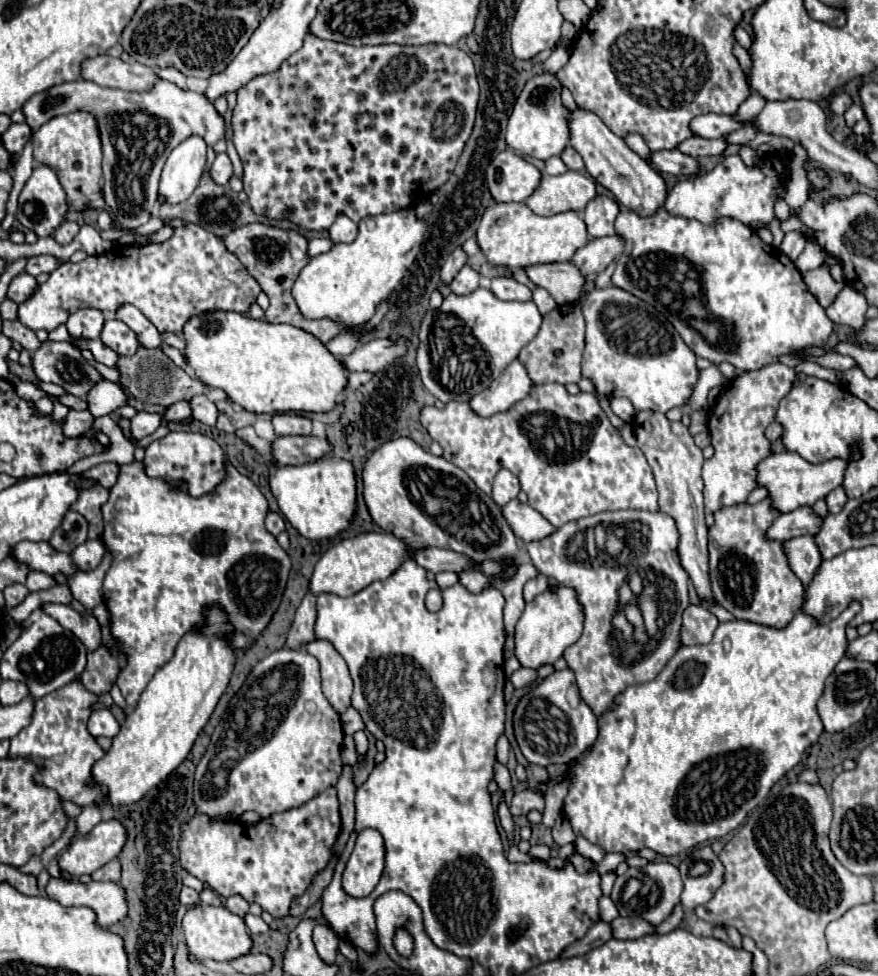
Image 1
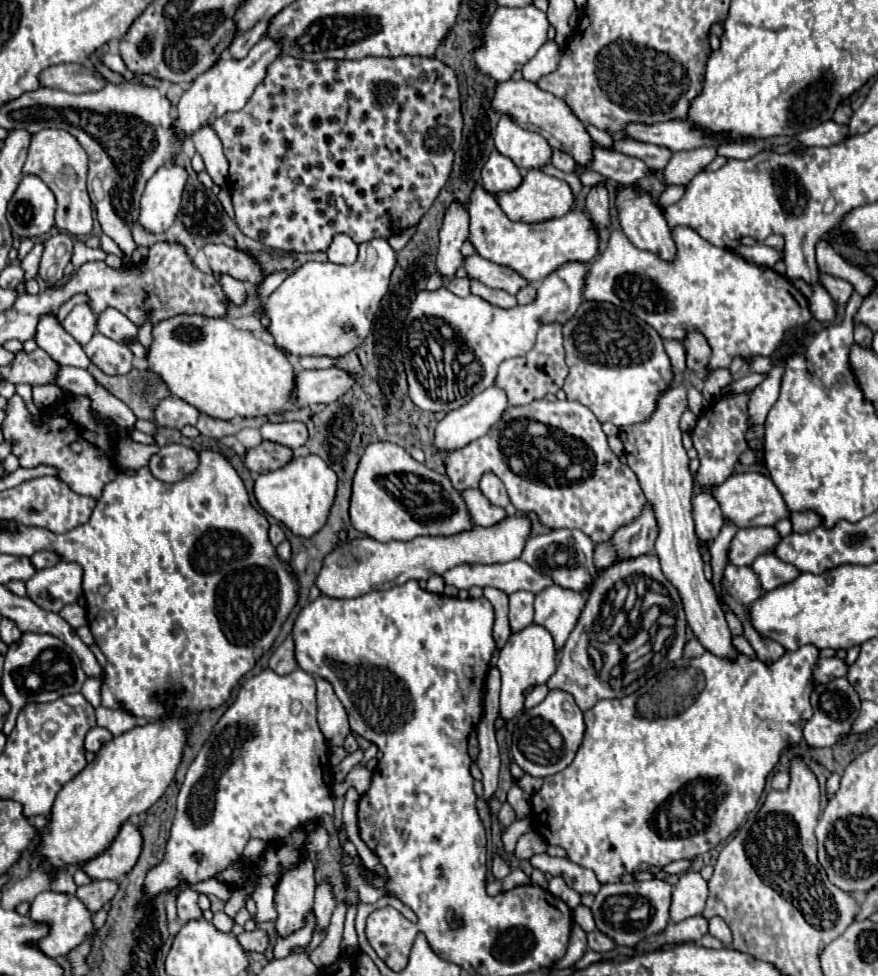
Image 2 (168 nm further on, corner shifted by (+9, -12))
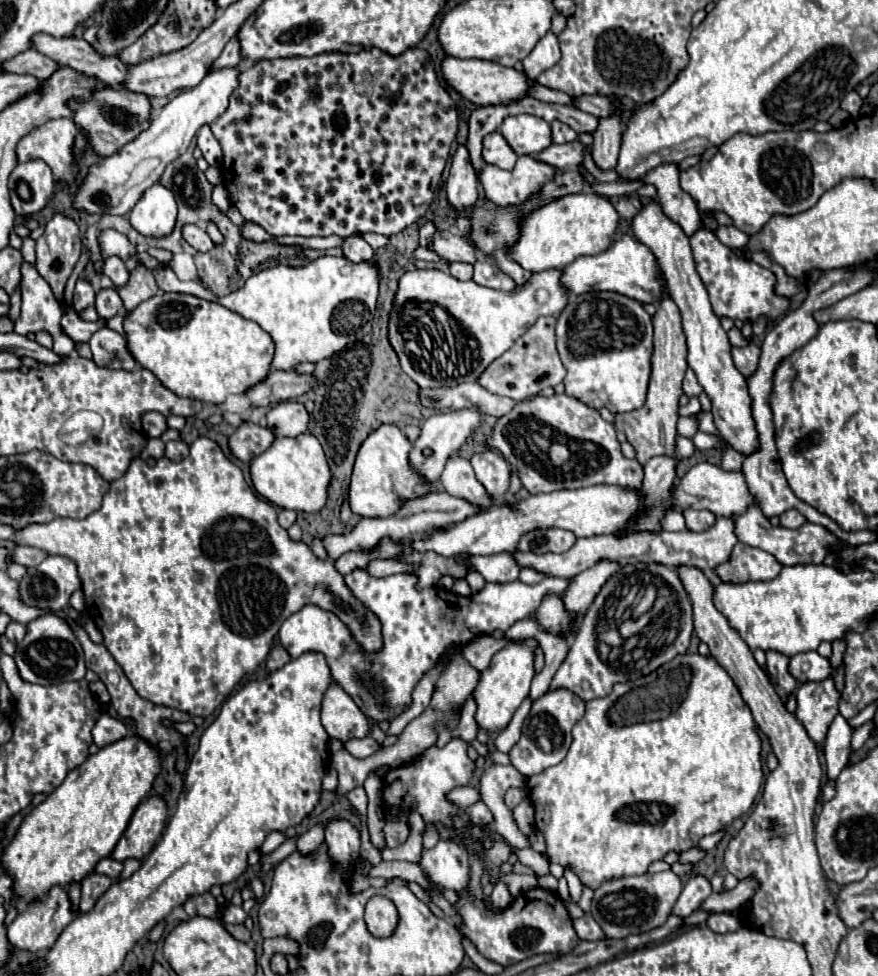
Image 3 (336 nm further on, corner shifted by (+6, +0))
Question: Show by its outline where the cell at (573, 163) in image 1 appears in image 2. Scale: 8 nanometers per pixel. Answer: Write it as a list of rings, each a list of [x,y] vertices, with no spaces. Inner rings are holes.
[[[554,150],[554,154],[552,154],[552,166],[556,166],[558,170],[564,170],[564,172],[574,172],[576,162],[574,162],[574,158],[570,154],[566,154],[562,150]]]

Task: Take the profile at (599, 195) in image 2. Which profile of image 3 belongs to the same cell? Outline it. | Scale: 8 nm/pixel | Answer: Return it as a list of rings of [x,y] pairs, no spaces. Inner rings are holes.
[[[601,118],[599,120],[599,128],[593,136],[593,160],[595,166],[603,172],[613,170],[617,166],[617,158],[619,158],[619,148],[621,148],[621,134],[623,134],[623,126],[619,122],[619,118]]]

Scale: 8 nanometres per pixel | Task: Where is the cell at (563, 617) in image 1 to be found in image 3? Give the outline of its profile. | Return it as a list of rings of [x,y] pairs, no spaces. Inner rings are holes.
[[[527,638],[527,640],[521,640],[521,642],[511,642],[503,650],[499,650],[493,656],[489,668],[485,668],[481,672],[479,684],[473,690],[473,696],[477,700],[475,720],[487,732],[503,730],[509,724],[509,720],[513,718],[513,714],[519,708],[519,704],[523,702],[523,698],[529,694],[529,684],[535,676],[533,660],[535,660],[537,648],[539,648],[539,642],[535,638]]]

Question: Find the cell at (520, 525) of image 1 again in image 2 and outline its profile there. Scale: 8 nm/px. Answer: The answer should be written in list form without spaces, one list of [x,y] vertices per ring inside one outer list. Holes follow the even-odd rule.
[[[466,488],[460,492],[460,496],[466,502],[470,520],[478,526],[492,526],[494,522],[500,522],[506,516],[504,508],[490,504],[488,498],[478,488]]]

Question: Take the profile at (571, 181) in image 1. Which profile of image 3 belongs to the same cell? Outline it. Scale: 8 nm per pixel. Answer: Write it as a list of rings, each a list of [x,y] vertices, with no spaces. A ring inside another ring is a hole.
[[[519,156],[513,170],[501,170],[487,164],[479,174],[479,182],[485,198],[497,206],[521,206],[527,202],[549,178],[557,174],[557,168],[537,162],[533,156]]]

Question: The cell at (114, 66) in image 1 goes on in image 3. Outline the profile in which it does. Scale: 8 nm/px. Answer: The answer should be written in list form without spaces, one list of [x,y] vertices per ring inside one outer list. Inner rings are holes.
[[[29,48],[21,54],[17,54],[15,58],[7,60],[3,64],[5,72],[15,72],[15,74],[31,74],[39,80],[47,80],[53,76],[53,72],[57,72],[61,68],[59,62],[53,62],[51,58],[45,58],[45,54]]]

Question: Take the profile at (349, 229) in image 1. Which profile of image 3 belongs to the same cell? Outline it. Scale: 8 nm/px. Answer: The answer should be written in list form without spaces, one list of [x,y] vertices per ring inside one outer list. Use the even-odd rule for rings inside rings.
[[[351,234],[349,238],[343,238],[341,250],[343,250],[343,256],[349,258],[351,262],[363,262],[363,260],[371,260],[375,256],[373,248],[357,234]]]

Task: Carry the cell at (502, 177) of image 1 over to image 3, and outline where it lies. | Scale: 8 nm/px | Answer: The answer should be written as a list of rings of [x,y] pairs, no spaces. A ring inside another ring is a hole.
[[[491,132],[483,138],[483,160],[503,170],[513,170],[517,162],[517,154],[501,136],[501,132]]]

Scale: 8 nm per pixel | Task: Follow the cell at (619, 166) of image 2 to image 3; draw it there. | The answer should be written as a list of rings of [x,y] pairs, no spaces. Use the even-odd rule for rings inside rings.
[[[575,140],[575,142],[569,142],[569,144],[561,144],[561,146],[551,144],[543,152],[539,152],[537,158],[541,162],[547,162],[547,164],[559,168],[559,170],[575,171],[577,168],[569,168],[569,166],[581,166],[583,160],[585,160],[585,152],[587,152],[587,146],[581,140]]]

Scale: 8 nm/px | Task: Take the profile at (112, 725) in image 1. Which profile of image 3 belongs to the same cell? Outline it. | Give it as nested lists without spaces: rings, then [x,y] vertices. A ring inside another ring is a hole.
[[[101,714],[101,718],[97,720],[97,724],[93,726],[93,742],[103,748],[119,738],[123,738],[127,734],[127,728],[123,722],[119,722],[117,718],[109,716],[109,714]]]

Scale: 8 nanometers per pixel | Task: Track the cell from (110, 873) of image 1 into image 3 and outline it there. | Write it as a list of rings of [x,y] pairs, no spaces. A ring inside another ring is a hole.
[[[89,874],[83,878],[81,882],[81,904],[79,910],[81,912],[89,912],[93,910],[93,906],[97,904],[97,900],[101,898],[101,894],[105,894],[105,890],[109,890],[109,886],[113,884],[113,878],[105,876],[105,874]]]

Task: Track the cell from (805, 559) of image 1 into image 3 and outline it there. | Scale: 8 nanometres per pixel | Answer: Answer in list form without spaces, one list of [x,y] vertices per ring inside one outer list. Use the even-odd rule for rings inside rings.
[[[739,542],[733,548],[731,560],[717,566],[717,574],[723,582],[743,584],[749,580],[773,580],[781,572],[781,568],[783,566],[773,558],[773,554]]]

